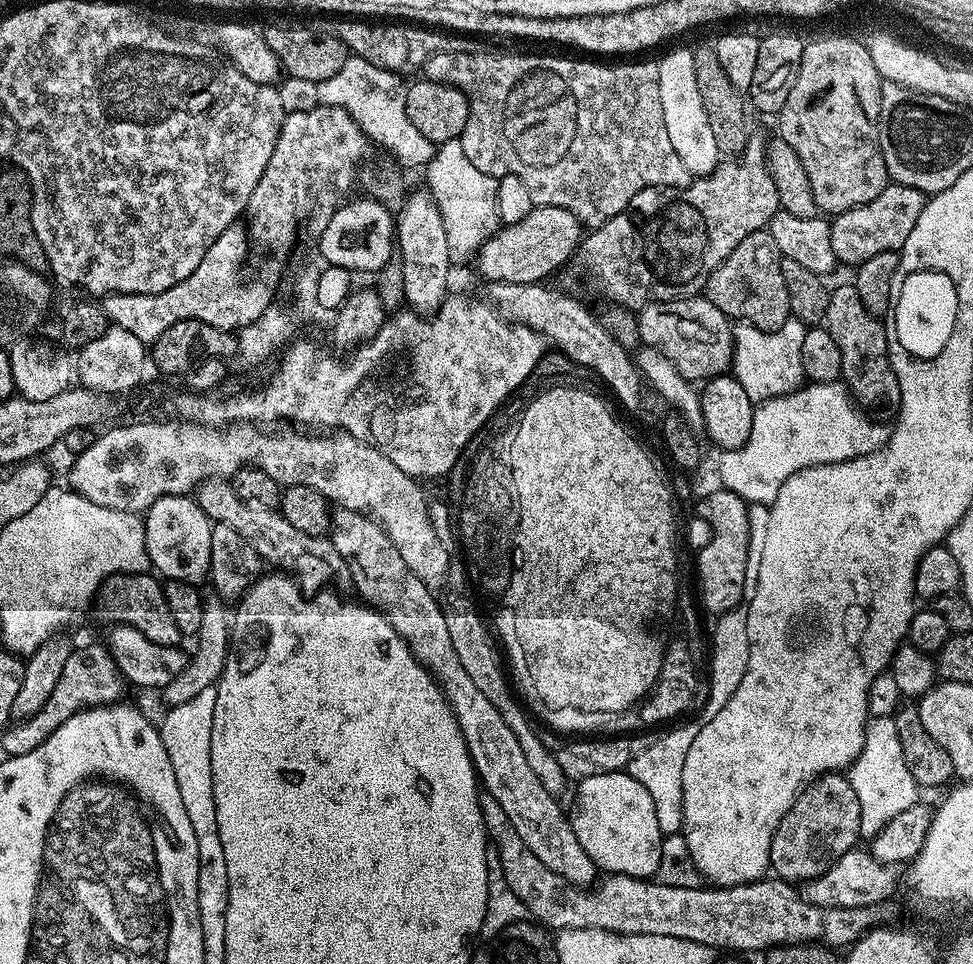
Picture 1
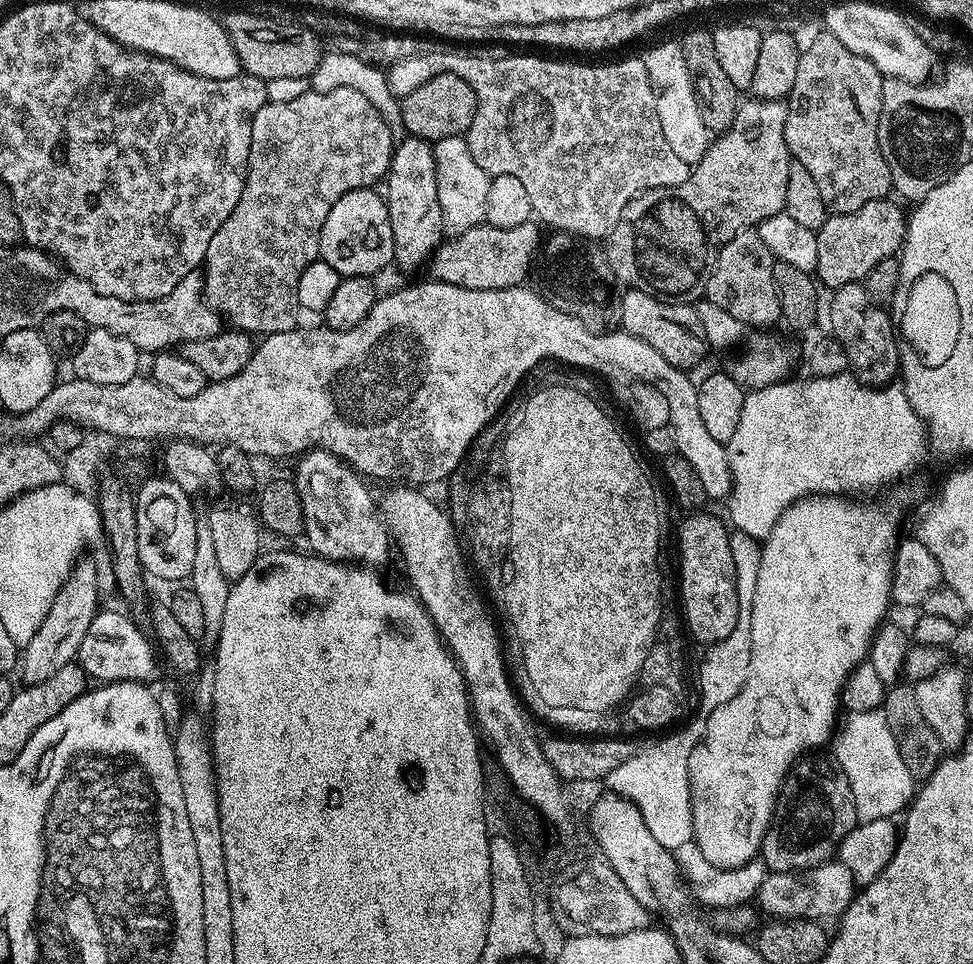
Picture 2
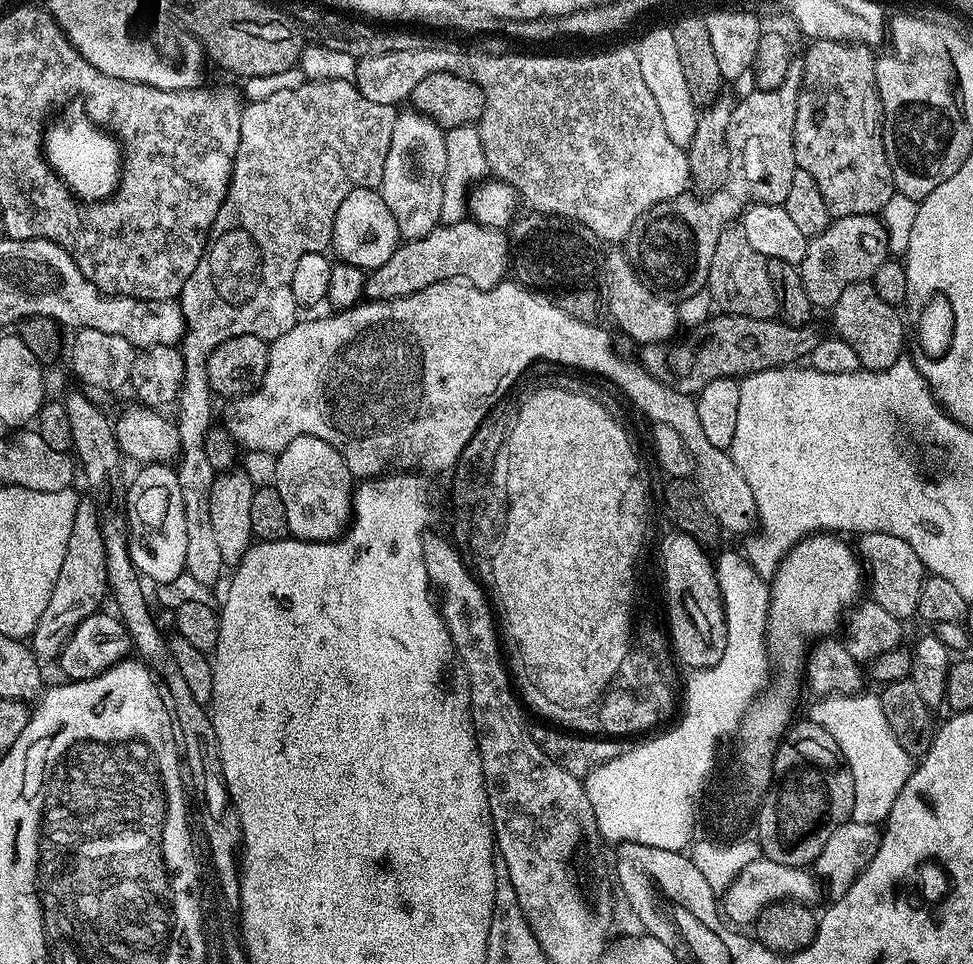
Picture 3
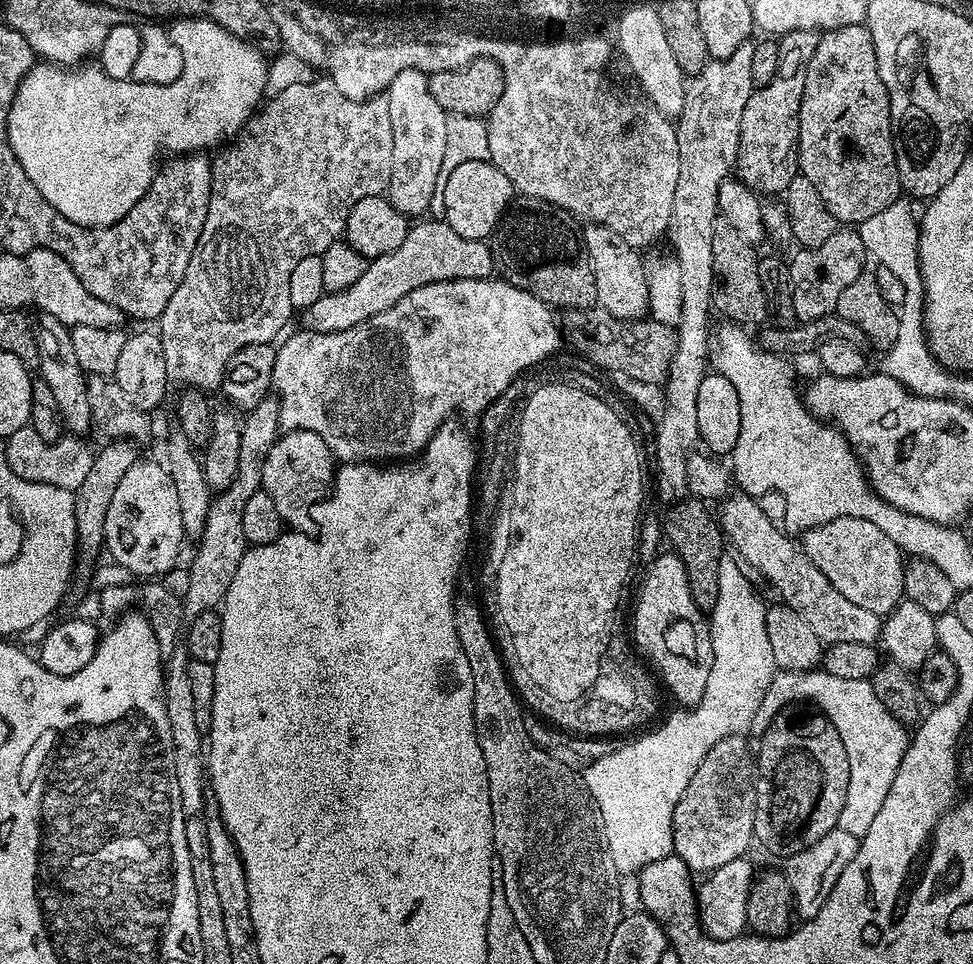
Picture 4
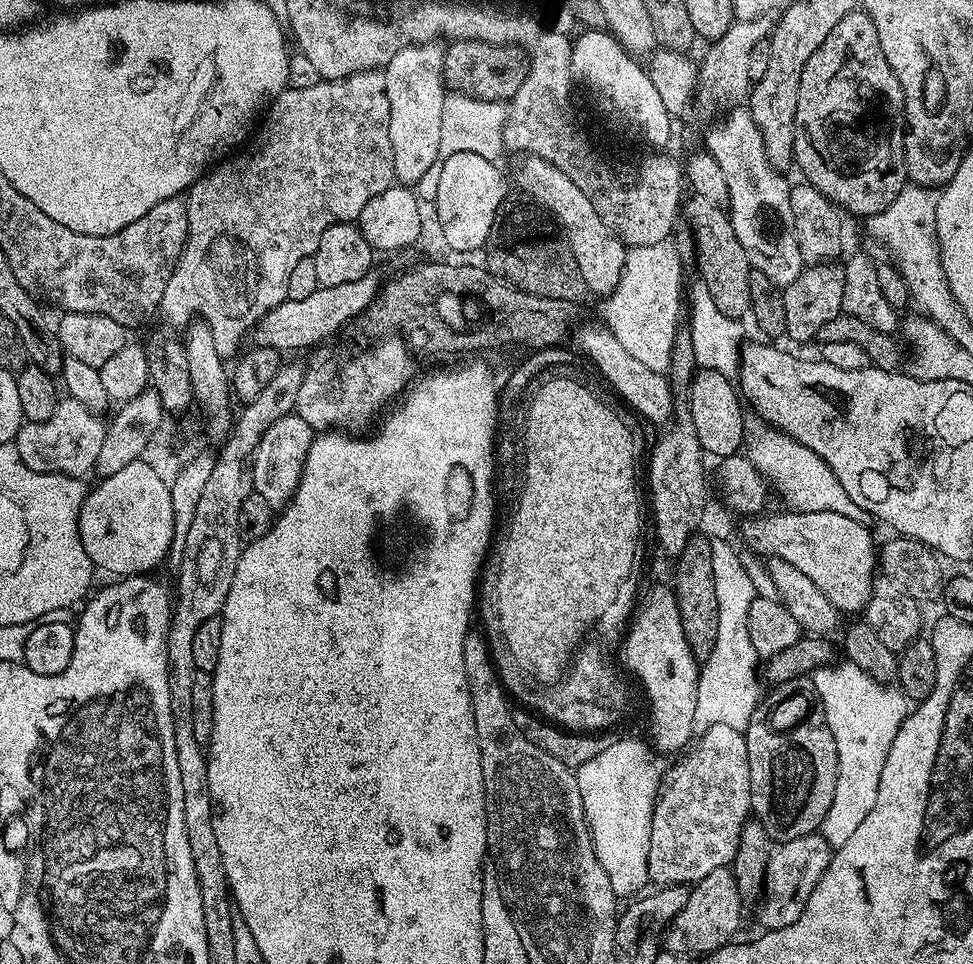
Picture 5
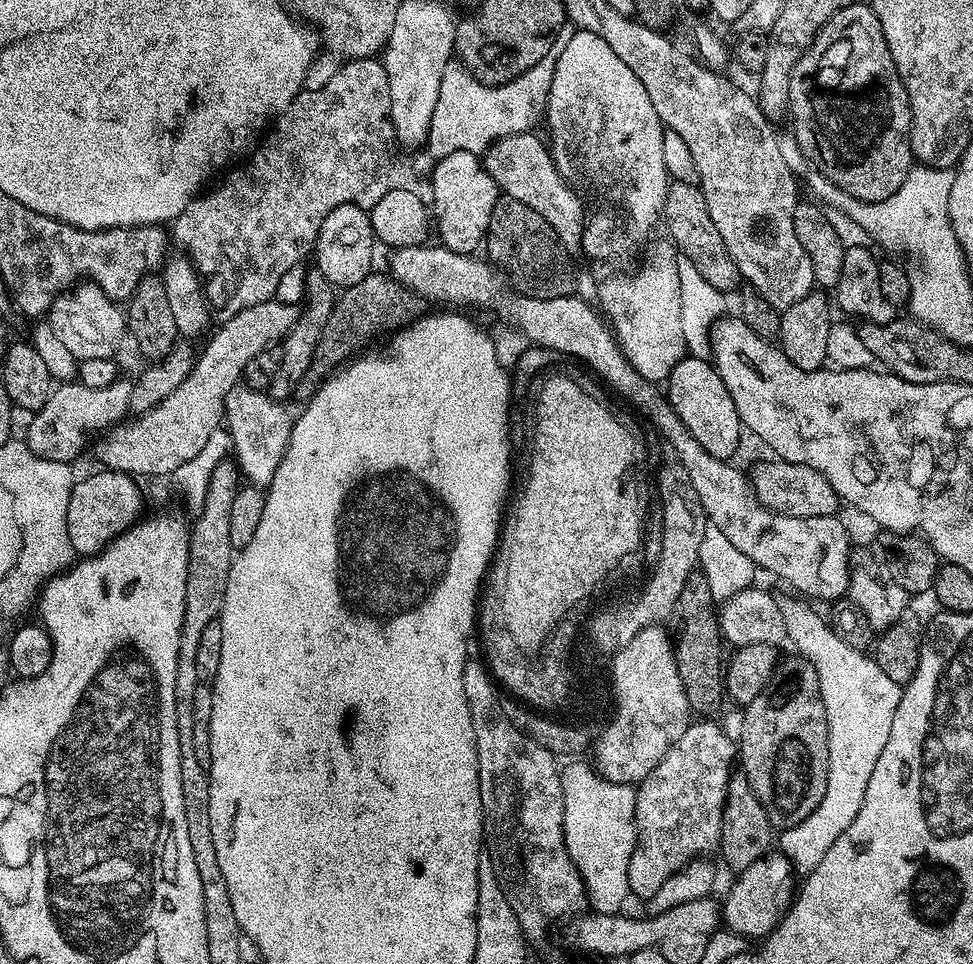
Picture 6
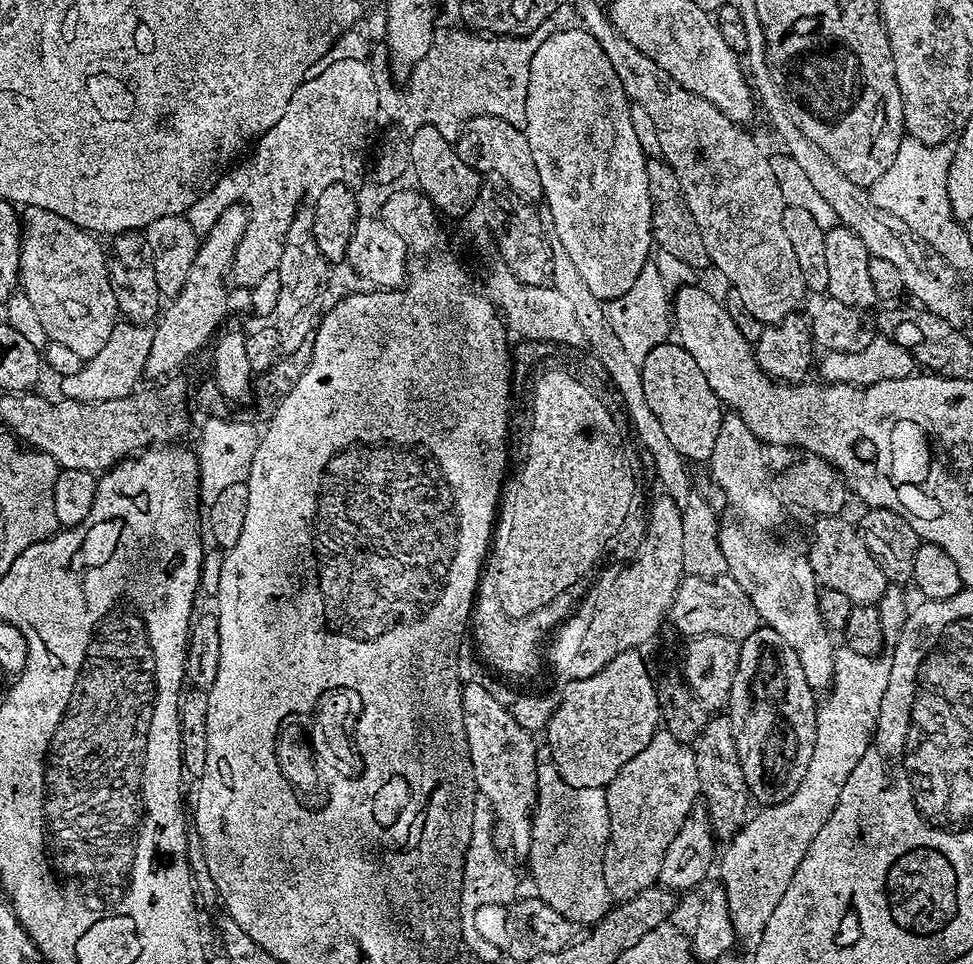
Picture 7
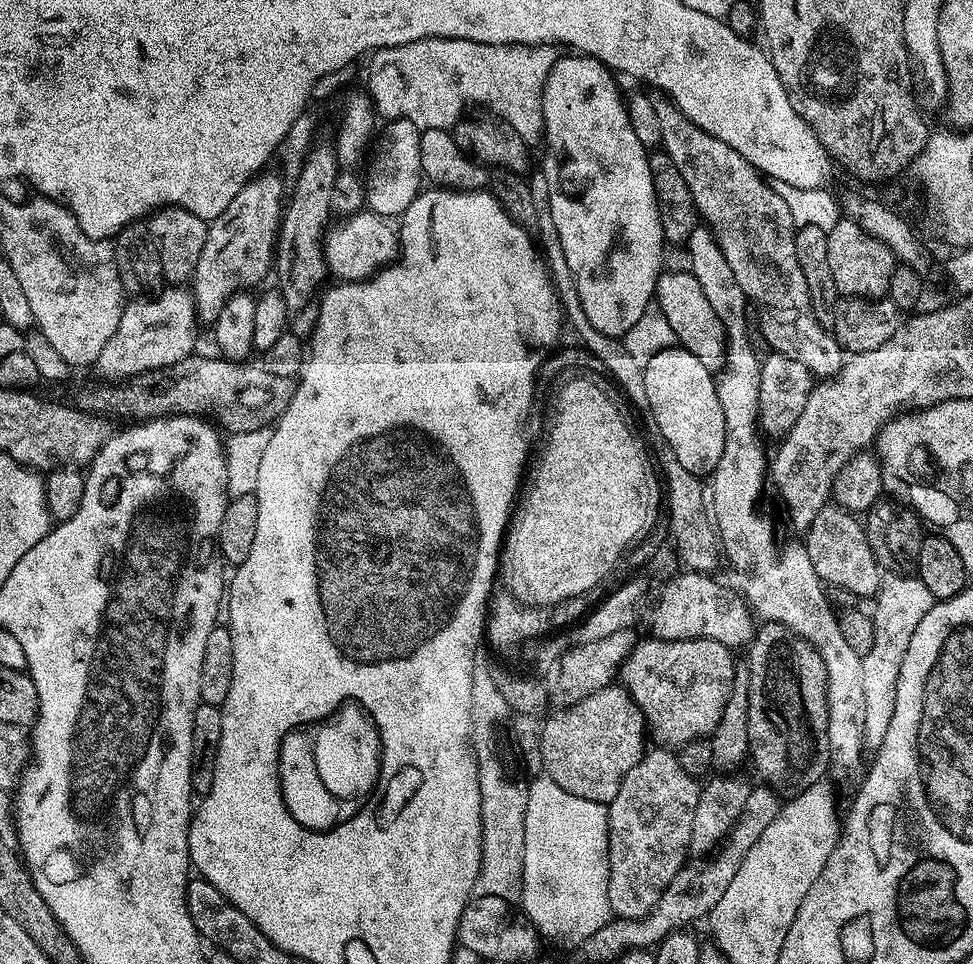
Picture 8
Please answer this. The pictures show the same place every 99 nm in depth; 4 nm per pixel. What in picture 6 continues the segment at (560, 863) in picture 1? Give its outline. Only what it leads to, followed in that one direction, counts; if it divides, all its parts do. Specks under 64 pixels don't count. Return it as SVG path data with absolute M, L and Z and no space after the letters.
M242 382L232 387L230 392L226 394L224 424L232 439L234 460L241 471L241 475L253 487L266 488L270 485L278 466L284 460L285 451L292 437L292 425L294 423L293 413L290 414L284 407L286 406L279 401L274 401L265 391Z

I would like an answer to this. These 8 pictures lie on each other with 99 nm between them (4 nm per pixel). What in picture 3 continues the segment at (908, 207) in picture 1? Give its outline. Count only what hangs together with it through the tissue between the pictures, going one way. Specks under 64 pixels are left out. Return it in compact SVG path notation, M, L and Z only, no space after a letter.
M879 215L835 217L822 234L809 239L805 257L798 265L806 298L810 298L813 309L831 309L846 286L871 281L889 256L888 235Z

